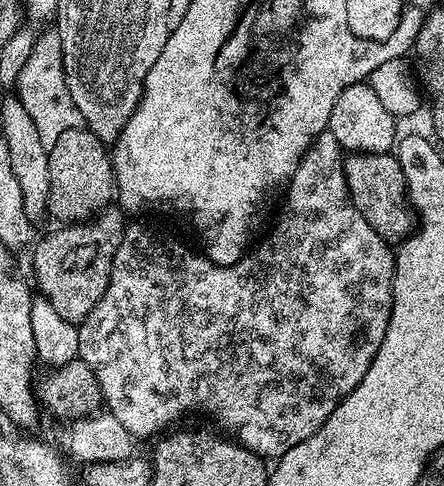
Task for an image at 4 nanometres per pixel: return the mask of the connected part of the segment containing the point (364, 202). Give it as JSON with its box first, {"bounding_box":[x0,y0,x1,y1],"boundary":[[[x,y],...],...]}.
{"bounding_box":[344,152,414,246],"boundary":[[[354,152],[344,157],[344,173],[354,206],[358,206],[362,218],[374,226],[378,238],[396,246],[412,235],[414,212],[410,207],[399,155],[392,152]]]}

